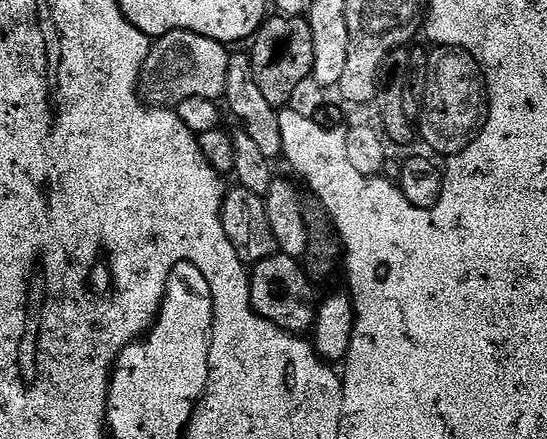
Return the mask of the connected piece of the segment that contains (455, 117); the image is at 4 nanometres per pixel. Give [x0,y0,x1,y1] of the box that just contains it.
[419,47,487,159]

